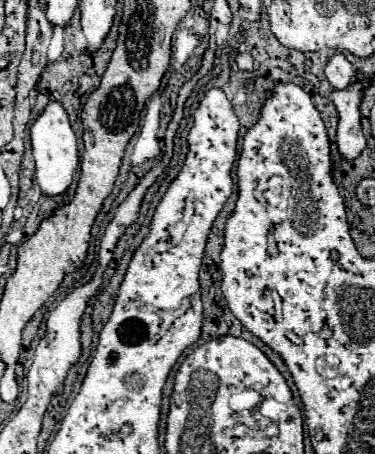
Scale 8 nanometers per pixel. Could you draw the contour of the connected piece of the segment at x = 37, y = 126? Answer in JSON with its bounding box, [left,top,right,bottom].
[30,100,78,194]

